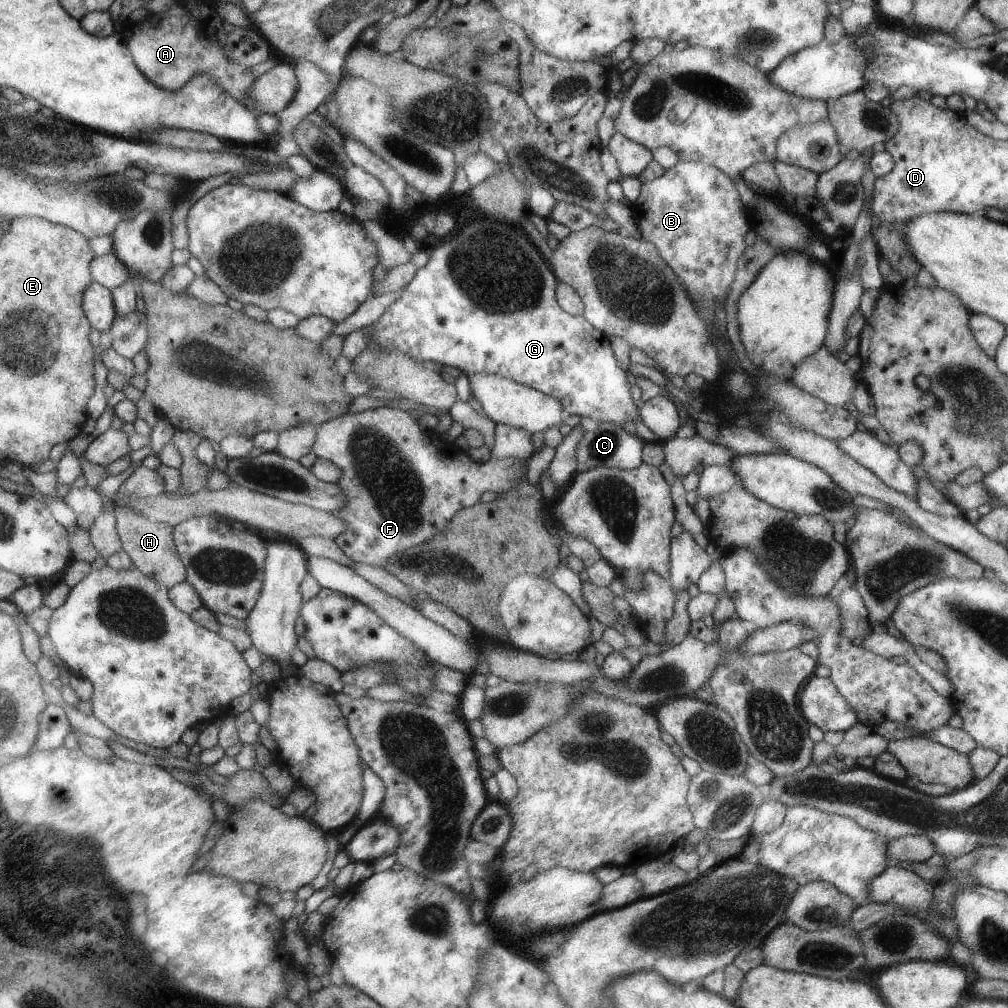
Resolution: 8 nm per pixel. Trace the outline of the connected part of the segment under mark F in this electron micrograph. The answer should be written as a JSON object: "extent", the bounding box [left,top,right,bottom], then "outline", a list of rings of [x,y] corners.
{"extent":[311,406,529,567],"outline":[[[394,406],[360,413],[348,412],[324,422],[316,428],[316,440],[311,450],[317,458],[330,460],[342,470],[342,478],[337,484],[346,494],[346,504],[331,514],[346,522],[346,532],[334,539],[336,544],[354,563],[375,567],[383,567],[384,561],[393,554],[403,553],[409,547],[429,541],[436,534],[448,530],[453,517],[459,511],[480,503],[485,492],[504,495],[508,490],[518,488],[522,476],[527,476],[529,461],[510,456],[474,462],[455,442],[445,440],[432,430],[422,430],[415,414]]]}

